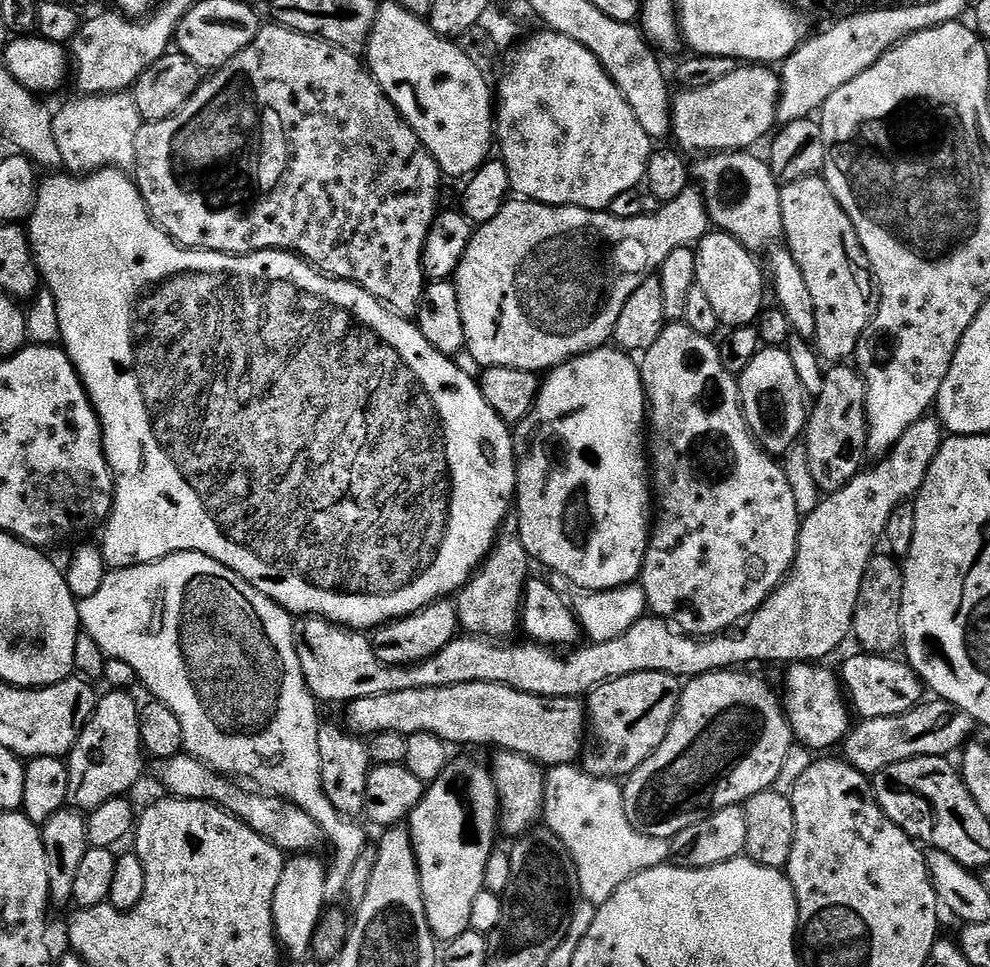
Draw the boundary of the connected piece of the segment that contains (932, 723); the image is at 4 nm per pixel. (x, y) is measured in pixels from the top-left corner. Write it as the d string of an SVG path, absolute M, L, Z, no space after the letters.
M939 698L929 699L901 716L860 720L857 725L842 741L842 756L850 766L869 778L886 766L894 766L903 760L923 756L951 757L951 752L959 753L973 739L972 728L974 729L970 714Z

